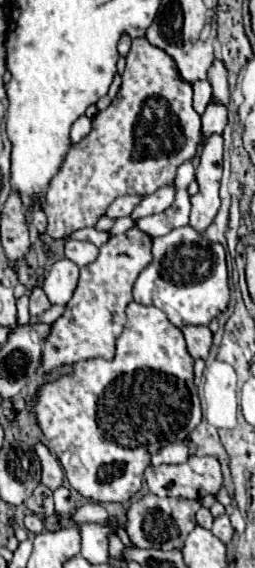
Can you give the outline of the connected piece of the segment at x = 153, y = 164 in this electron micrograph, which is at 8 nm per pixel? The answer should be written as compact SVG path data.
M145 37L133 39L127 53L127 67L123 71L123 83L119 87L119 93L105 111L99 111L93 117L91 133L79 143L71 145L65 157L65 165L49 185L45 197L47 235L51 235L53 239L69 237L77 229L93 227L113 199L121 195L145 197L165 185L171 185L177 167L185 161L193 161L201 141L201 117L193 109L191 97L191 85L177 73L177 65L173 65L173 59L163 49L149 45Z

